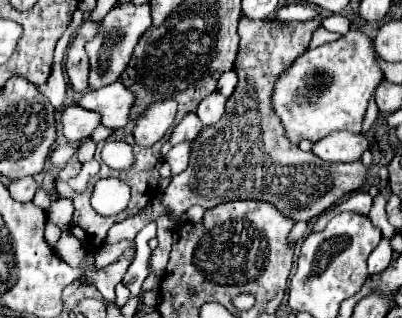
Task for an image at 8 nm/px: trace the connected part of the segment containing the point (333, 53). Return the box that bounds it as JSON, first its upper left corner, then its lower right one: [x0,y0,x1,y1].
[274,29,384,143]

